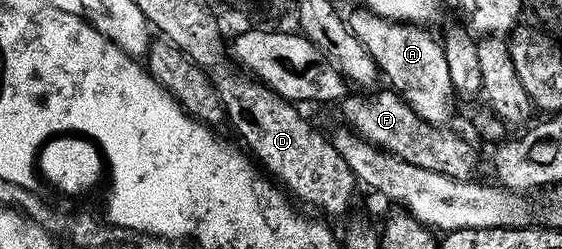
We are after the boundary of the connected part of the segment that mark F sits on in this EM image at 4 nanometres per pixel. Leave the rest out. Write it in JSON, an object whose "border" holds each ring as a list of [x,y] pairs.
{"border":[[[384,88],[370,99],[347,97],[345,106],[349,129],[364,141],[416,168],[428,168],[428,172],[440,172],[449,178],[466,180],[473,175],[470,173],[477,168],[478,162],[480,166],[480,154],[478,158],[477,152],[460,135],[453,134],[445,125],[426,123],[390,88]]]}

